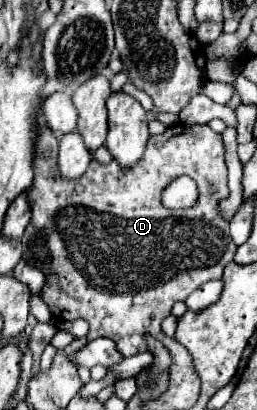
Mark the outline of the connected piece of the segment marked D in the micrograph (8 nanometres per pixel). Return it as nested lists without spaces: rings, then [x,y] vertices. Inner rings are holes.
[[[40,122],[38,158],[34,162],[34,184],[30,186],[32,220],[22,236],[24,260],[44,272],[48,284],[42,298],[56,320],[82,318],[90,324],[88,340],[100,336],[112,338],[118,352],[128,358],[146,352],[144,334],[150,332],[160,342],[166,340],[160,324],[170,316],[172,304],[186,300],[198,286],[222,278],[222,270],[232,262],[236,244],[230,238],[228,222],[220,214],[218,200],[228,198],[227,167],[224,162],[222,136],[208,124],[174,124],[160,136],[150,136],[146,154],[134,170],[122,172],[116,162],[100,166],[96,160],[76,178],[64,178],[58,168],[58,140]],[[178,176],[190,176],[198,184],[198,200],[190,208],[170,210],[162,206],[164,188]]]

